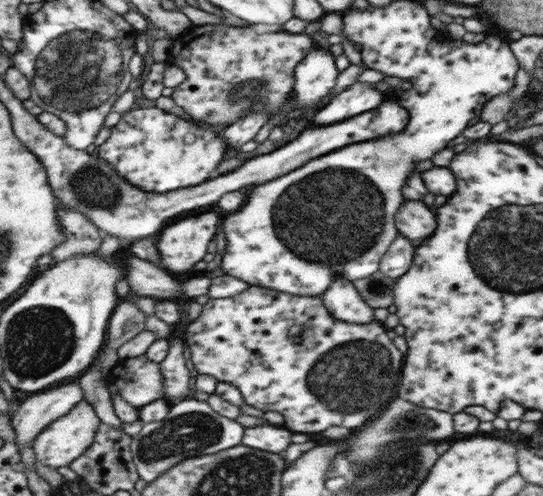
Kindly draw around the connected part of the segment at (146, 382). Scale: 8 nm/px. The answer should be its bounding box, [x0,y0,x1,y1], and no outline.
[107,357,164,407]

